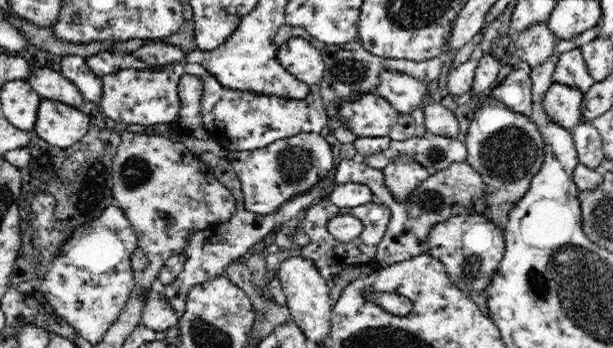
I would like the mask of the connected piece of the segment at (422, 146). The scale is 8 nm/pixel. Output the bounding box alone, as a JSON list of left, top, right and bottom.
[363,131,466,174]

